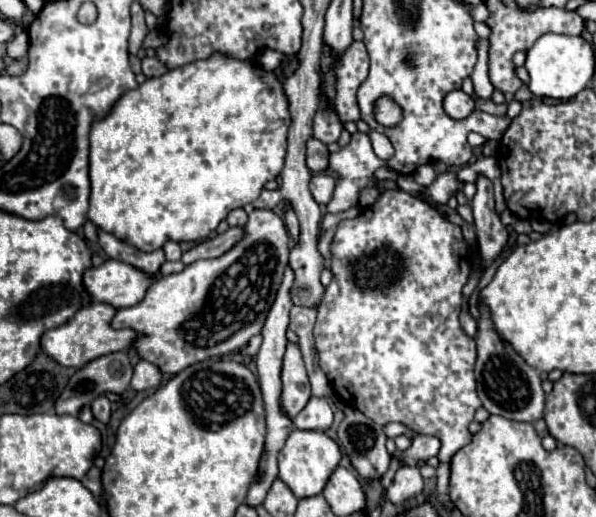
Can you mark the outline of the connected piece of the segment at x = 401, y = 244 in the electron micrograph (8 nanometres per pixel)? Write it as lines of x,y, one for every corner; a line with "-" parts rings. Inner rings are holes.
386,190
380,194
380,198
364,208
356,218
352,220
342,220
338,224
338,230
334,234
332,246
332,260
330,260
330,272
334,274
330,286
326,288
324,300
320,304
318,310
318,320
314,326
314,340
316,340
316,350
320,354
320,368
324,370
324,374
328,376
332,388
336,390
336,396
364,412
370,420
378,422
378,424
390,424
390,422
402,422
408,424
412,430
416,430
418,434
432,434
436,438
442,440
442,448
440,448
440,462
450,462
452,456
464,448
466,444
470,444
472,434
468,430
468,424
474,420
474,412
482,406
478,394
476,394
476,378
474,378
474,362
476,362
476,342
472,336
468,336
460,322
460,304
462,304
462,286
468,282
466,278
466,266
468,266
468,276
470,276
470,248
466,244
466,240
462,238
462,230
448,222
438,210
434,210
430,204
410,196
408,192
402,190

